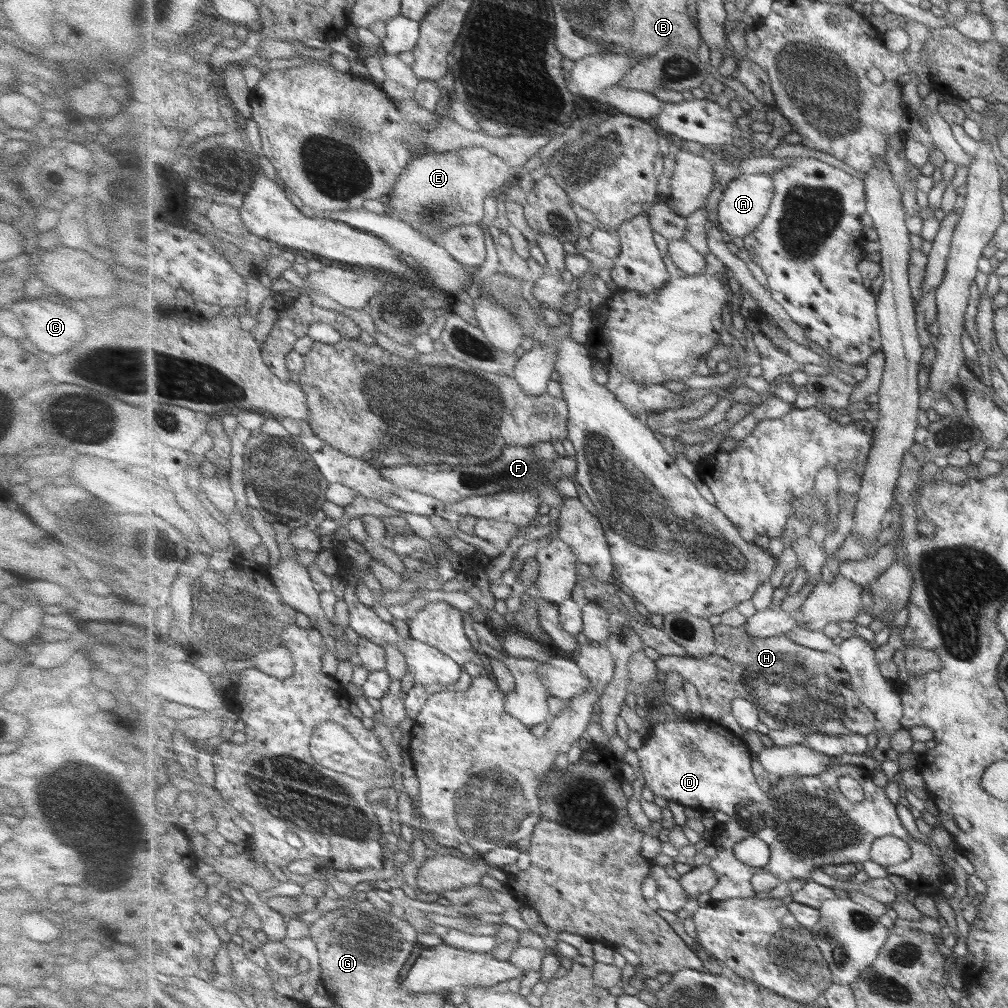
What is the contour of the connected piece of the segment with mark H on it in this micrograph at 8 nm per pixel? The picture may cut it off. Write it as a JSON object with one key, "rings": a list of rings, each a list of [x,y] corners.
{"rings":[[[720,623],[719,625],[714,626],[714,634],[716,637],[716,649],[711,656],[693,658],[689,656],[660,655],[656,660],[656,665],[662,672],[678,672],[685,681],[691,681],[691,684],[696,686],[698,695],[700,696],[700,703],[702,704],[702,716],[719,723],[720,718],[723,718],[725,714],[731,713],[732,702],[735,698],[746,698],[749,702],[753,702],[753,704],[758,706],[757,710],[759,710],[759,720],[761,720],[761,723],[766,725],[769,730],[777,728],[782,729],[786,726],[794,726],[805,735],[821,733],[828,734],[829,736],[845,736],[847,734],[861,734],[863,736],[869,736],[869,734],[878,730],[878,718],[870,708],[867,708],[866,704],[863,704],[862,700],[859,700],[858,694],[852,687],[850,673],[845,670],[842,660],[836,652],[812,649],[805,645],[797,644],[787,635],[778,635],[771,638],[753,637],[747,633],[747,624],[741,627],[729,627]]]}

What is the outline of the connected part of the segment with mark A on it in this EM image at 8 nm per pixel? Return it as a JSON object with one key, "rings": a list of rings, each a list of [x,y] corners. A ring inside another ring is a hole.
{"rings":[[[740,174],[727,186],[717,205],[720,228],[735,238],[744,239],[757,230],[770,209],[774,197],[774,180],[770,174]]]}

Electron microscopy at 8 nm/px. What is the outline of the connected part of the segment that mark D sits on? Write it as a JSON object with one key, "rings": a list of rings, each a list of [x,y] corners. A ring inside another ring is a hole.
{"rings":[[[663,720],[652,727],[652,733],[635,752],[639,758],[642,775],[645,777],[645,784],[653,795],[661,796],[667,801],[673,801],[692,809],[701,807],[711,811],[721,810],[729,816],[729,821],[724,823],[724,830],[715,836],[716,856],[709,863],[719,878],[719,883],[710,892],[711,901],[755,897],[756,892],[752,888],[751,880],[761,871],[769,872],[779,878],[780,882],[788,883],[793,878],[809,881],[811,872],[823,865],[847,866],[853,864],[859,867],[861,863],[871,860],[873,844],[875,840],[883,838],[883,836],[895,836],[895,838],[901,838],[910,844],[911,859],[893,866],[888,871],[906,879],[910,888],[928,894],[936,894],[940,892],[941,886],[952,881],[943,869],[944,863],[938,851],[907,834],[907,830],[903,828],[903,824],[897,816],[896,804],[889,798],[886,790],[871,778],[871,774],[865,767],[850,764],[838,765],[830,767],[820,776],[782,778],[777,784],[771,786],[768,792],[763,792],[753,776],[751,754],[749,754],[749,748],[743,744],[743,740],[741,742],[739,742],[739,738],[731,740],[717,732],[717,744],[715,744],[715,732],[704,721]],[[841,776],[850,776],[858,780],[865,794],[862,801],[851,802],[843,796],[837,785]],[[751,836],[761,838],[771,848],[771,859],[767,866],[761,869],[743,864],[741,860],[735,858],[733,852],[735,845]]]}

